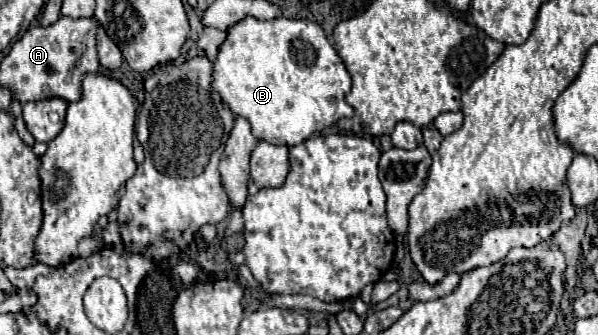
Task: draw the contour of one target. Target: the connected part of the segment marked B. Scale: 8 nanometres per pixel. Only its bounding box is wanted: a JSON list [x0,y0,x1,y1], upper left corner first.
[212,17,354,145]

